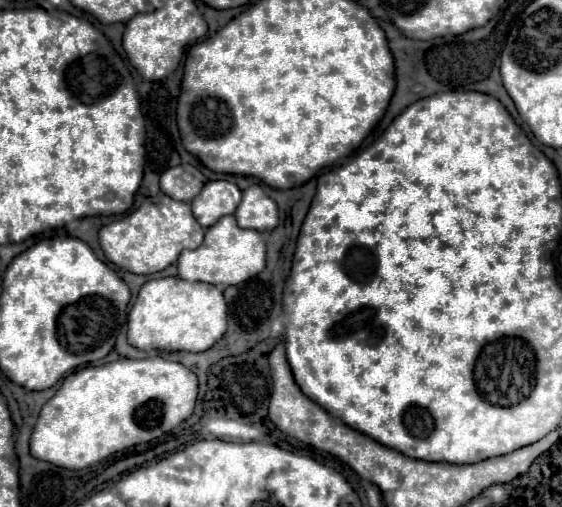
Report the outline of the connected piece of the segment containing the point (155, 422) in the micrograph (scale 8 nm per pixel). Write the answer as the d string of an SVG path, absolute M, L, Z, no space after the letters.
M161 356L147 360L119 358L103 366L82 366L63 380L57 394L41 408L31 434L31 454L39 460L69 470L93 466L113 454L129 450L135 444L145 444L171 432L193 412L197 392L197 376L183 364L163 360Z

